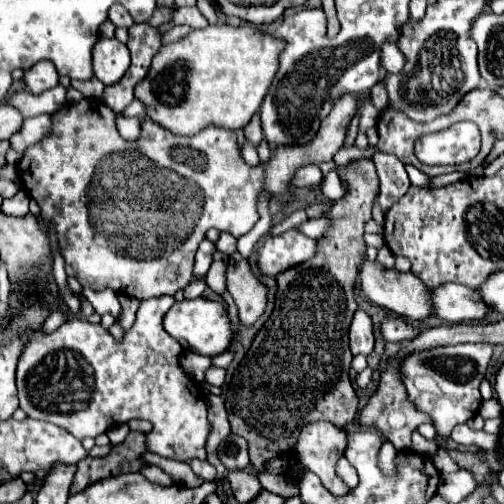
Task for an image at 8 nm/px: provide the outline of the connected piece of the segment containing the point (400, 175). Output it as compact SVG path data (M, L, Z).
M375 153L373 161L379 175L379 185L381 185L377 203L381 205L383 211L389 211L407 193L407 189L411 187L411 181L405 171L405 165L397 157Z

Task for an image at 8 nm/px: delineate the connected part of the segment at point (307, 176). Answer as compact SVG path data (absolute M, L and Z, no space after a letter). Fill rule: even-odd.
M307 165L303 169L299 169L297 177L293 179L293 185L295 187L309 187L309 185L319 185L321 183L321 178L323 173L317 165Z

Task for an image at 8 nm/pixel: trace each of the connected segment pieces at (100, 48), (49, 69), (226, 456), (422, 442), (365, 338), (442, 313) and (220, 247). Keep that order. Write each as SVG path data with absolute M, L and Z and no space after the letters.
M99 39L93 47L93 73L103 85L117 83L129 69L129 49L113 39Z
M41 61L25 71L23 83L31 95L41 95L57 85L57 69L51 61Z
M229 435L217 447L217 457L227 469L245 469L249 465L247 441L239 435Z
M413 433L413 445L411 445L411 451L413 451L413 453L429 457L429 455L435 453L435 449L437 449L437 447L435 447L433 441L427 441L427 439L423 439L419 433Z
M355 311L351 329L349 329L349 339L351 339L351 351L353 355L369 355L375 345L375 335L373 335L373 321L365 311Z
M457 283L441 285L435 291L431 289L431 307L435 317L441 317L449 323L479 321L489 311L475 289Z
M221 233L219 241L217 241L217 251L231 255L231 253L235 251L235 245L237 245L237 239L235 239L233 235L229 235L229 233Z

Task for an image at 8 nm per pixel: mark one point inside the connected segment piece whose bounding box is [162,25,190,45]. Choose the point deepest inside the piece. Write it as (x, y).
(178, 32)

